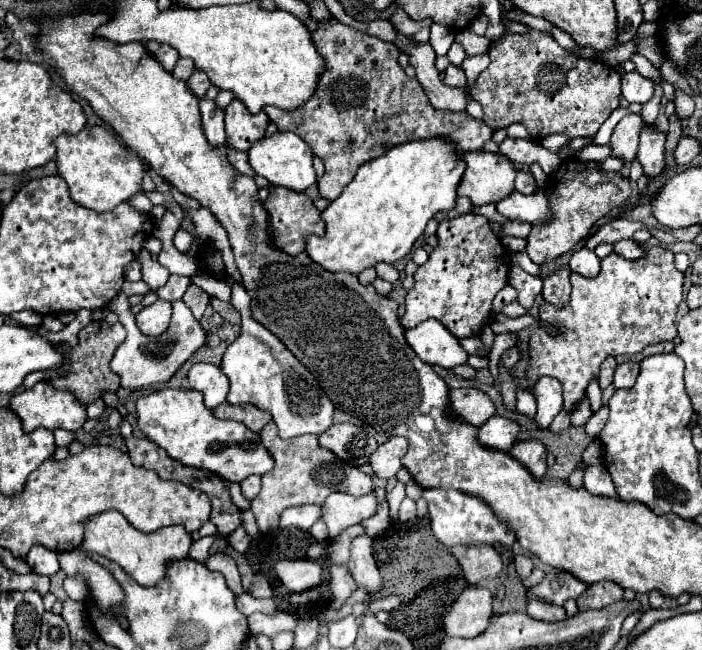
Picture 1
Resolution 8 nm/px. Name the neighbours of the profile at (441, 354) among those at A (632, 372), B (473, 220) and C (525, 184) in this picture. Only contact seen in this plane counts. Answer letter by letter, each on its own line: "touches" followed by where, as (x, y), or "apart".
A: apart
B: touches (439, 322)
C: apart

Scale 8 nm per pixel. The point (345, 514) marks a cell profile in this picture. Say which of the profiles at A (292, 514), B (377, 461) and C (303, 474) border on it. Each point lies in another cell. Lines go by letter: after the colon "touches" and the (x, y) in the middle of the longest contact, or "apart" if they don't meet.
A: touches (320, 512)
B: apart
C: touches (345, 493)

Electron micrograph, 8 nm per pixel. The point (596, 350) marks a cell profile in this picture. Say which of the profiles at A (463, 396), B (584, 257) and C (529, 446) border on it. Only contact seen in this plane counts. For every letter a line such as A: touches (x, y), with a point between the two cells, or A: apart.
A: apart
B: touches (585, 275)
C: apart

